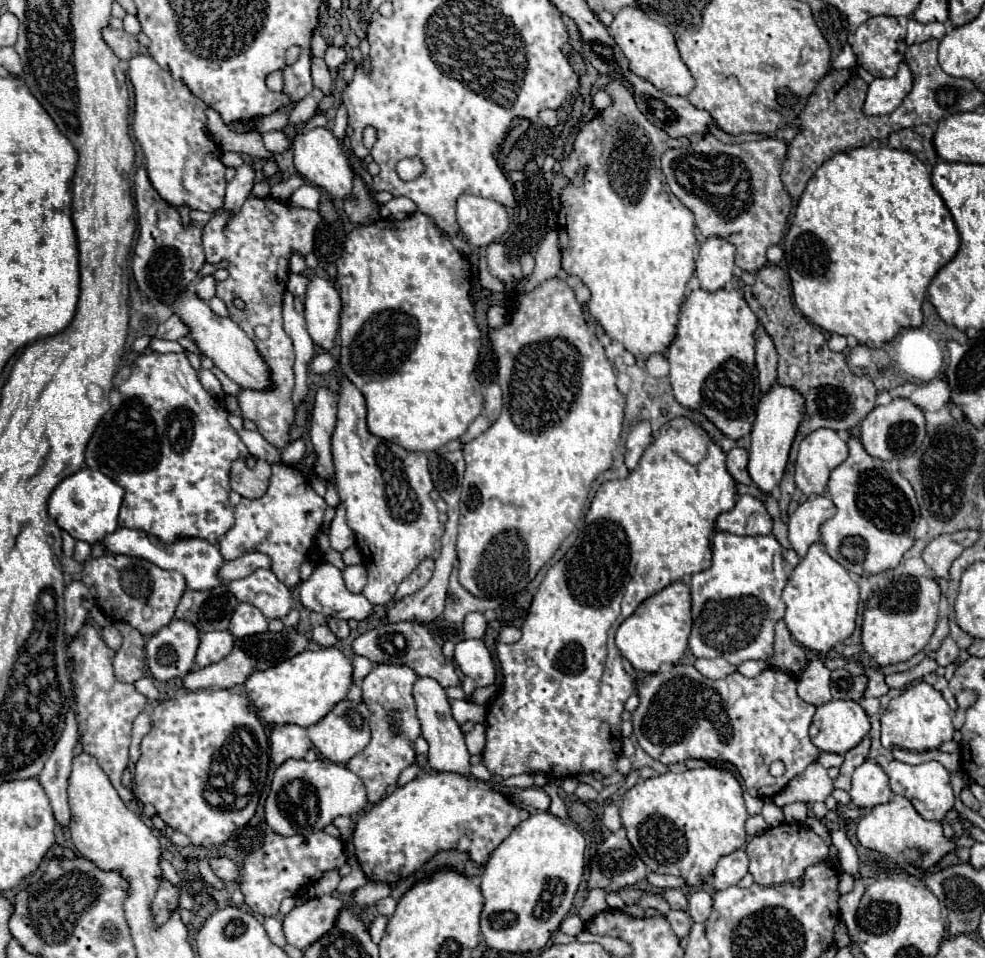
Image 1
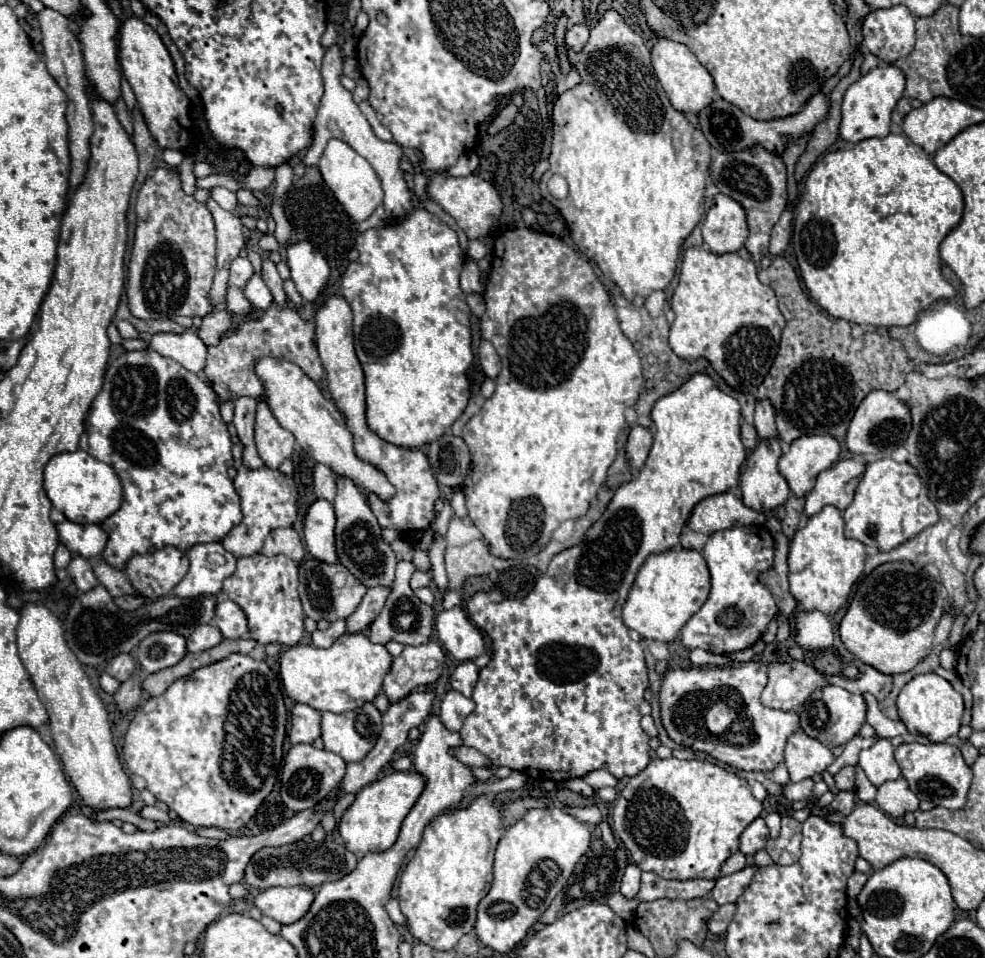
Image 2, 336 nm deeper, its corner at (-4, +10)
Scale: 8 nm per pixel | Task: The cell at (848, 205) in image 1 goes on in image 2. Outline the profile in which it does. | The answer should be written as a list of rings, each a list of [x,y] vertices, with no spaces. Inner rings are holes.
[[[890,133],[888,137],[872,137],[856,143],[850,149],[844,151],[830,151],[826,153],[808,173],[802,197],[796,203],[796,223],[794,223],[792,239],[794,243],[794,253],[800,265],[800,275],[808,287],[809,295],[828,315],[858,323],[858,325],[872,325],[872,327],[894,327],[894,325],[912,325],[922,309],[932,305],[938,299],[952,299],[956,295],[954,287],[942,277],[940,273],[940,253],[938,247],[942,239],[948,235],[948,231],[958,223],[958,217],[962,215],[964,209],[964,197],[960,187],[944,175],[928,157],[922,147],[914,145],[904,133]]]

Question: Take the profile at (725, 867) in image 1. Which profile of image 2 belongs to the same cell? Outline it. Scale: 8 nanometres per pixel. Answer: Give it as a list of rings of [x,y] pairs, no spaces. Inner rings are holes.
[[[756,817],[756,819],[744,829],[744,833],[740,835],[740,851],[742,851],[746,857],[752,857],[756,851],[764,849],[766,841],[768,841],[766,821],[764,821],[764,817]]]

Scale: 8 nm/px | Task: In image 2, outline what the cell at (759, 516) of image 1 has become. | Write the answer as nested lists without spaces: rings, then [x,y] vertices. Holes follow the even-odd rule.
[[[732,493],[710,495],[702,499],[690,513],[686,527],[704,535],[720,529],[730,529],[736,525],[764,525],[764,513],[758,513],[742,503],[740,497]]]

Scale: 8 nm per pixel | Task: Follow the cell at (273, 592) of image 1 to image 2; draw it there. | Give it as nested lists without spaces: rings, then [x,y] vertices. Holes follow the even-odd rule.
[[[262,553],[240,557],[234,575],[224,581],[224,593],[232,599],[248,619],[250,637],[260,643],[280,643],[286,647],[298,645],[304,635],[304,611],[298,597],[298,565],[286,555],[266,557]]]

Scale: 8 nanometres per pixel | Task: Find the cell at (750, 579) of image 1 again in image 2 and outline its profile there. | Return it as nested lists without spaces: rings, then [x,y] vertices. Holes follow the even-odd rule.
[[[760,525],[716,531],[708,537],[708,543],[702,549],[702,557],[706,559],[712,575],[712,589],[702,609],[682,627],[682,645],[686,649],[704,647],[712,653],[726,655],[752,647],[778,611],[774,597],[758,581],[758,575],[768,571],[774,559],[774,539],[770,531]]]

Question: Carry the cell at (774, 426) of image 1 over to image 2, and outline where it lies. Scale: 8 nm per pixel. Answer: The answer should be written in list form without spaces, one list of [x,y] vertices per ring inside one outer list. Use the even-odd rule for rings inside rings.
[[[778,439],[760,441],[760,445],[750,453],[740,477],[742,501],[746,507],[754,511],[772,511],[784,505],[790,497],[788,483],[778,473],[780,455]]]

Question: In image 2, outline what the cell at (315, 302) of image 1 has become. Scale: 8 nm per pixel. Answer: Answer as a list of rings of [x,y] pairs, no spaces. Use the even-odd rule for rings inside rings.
[[[298,241],[288,245],[286,263],[290,267],[290,275],[298,293],[306,301],[314,301],[324,289],[330,275],[326,259],[308,241]]]

